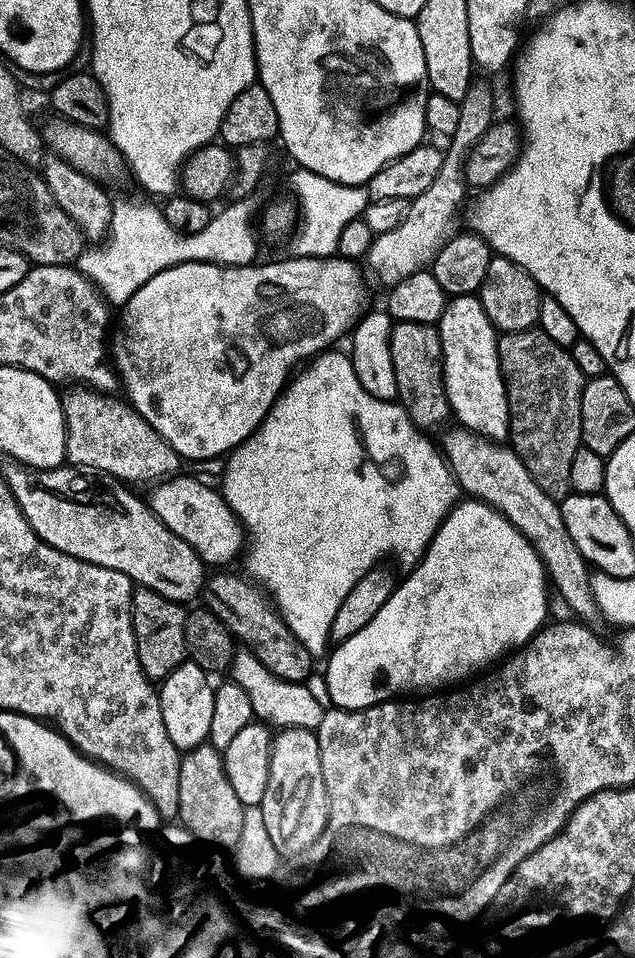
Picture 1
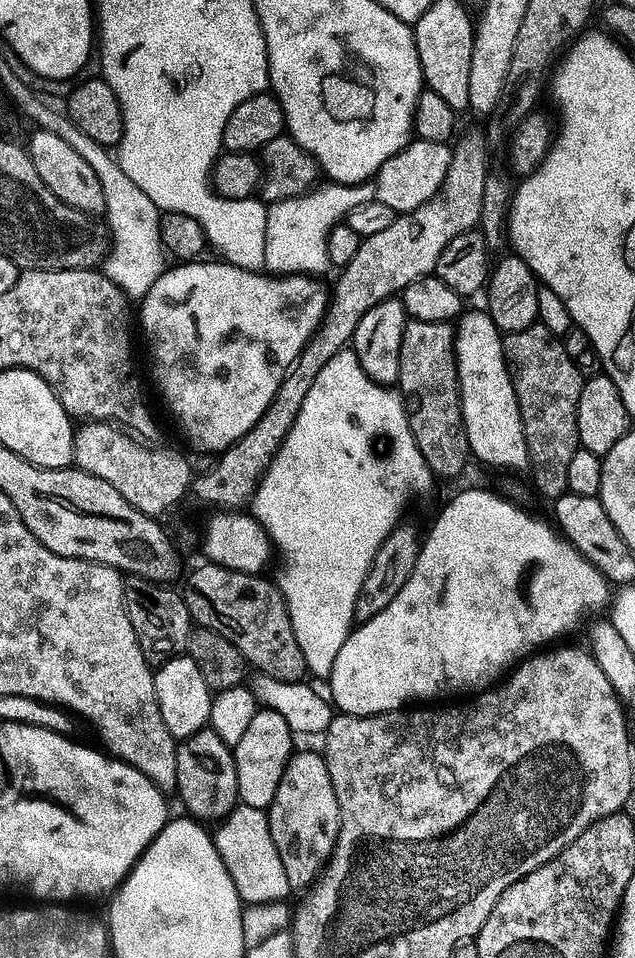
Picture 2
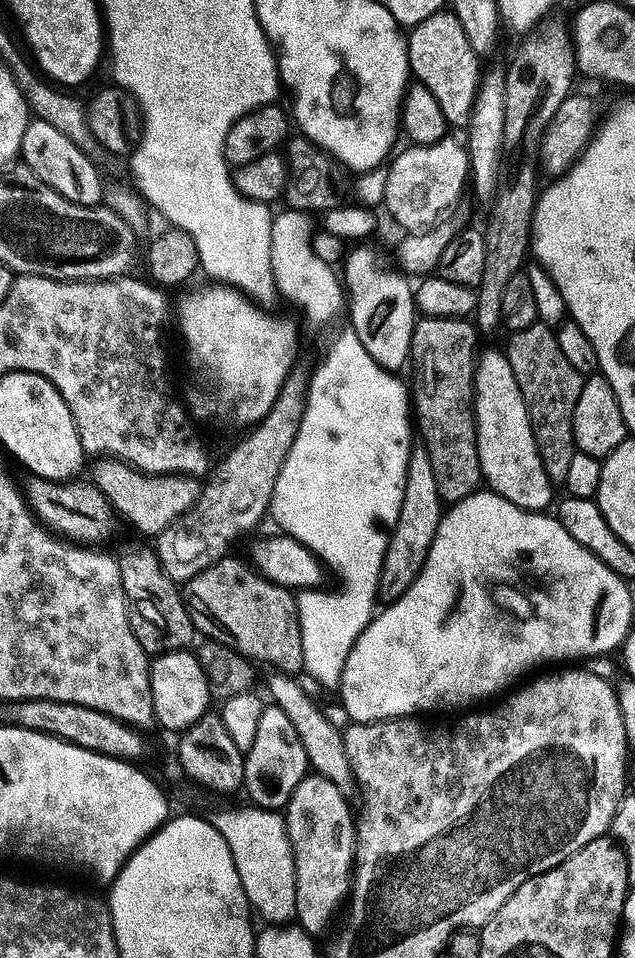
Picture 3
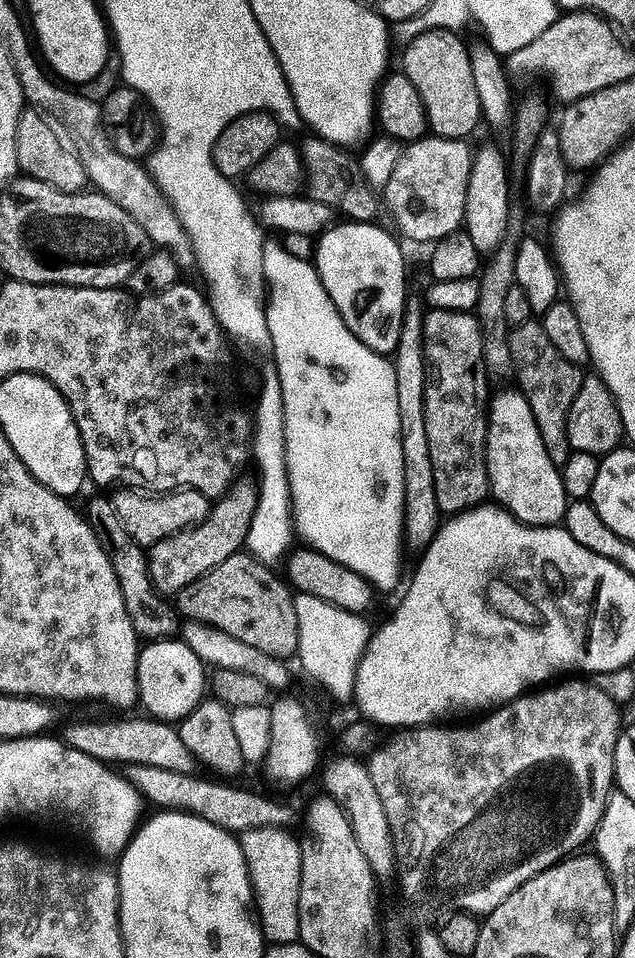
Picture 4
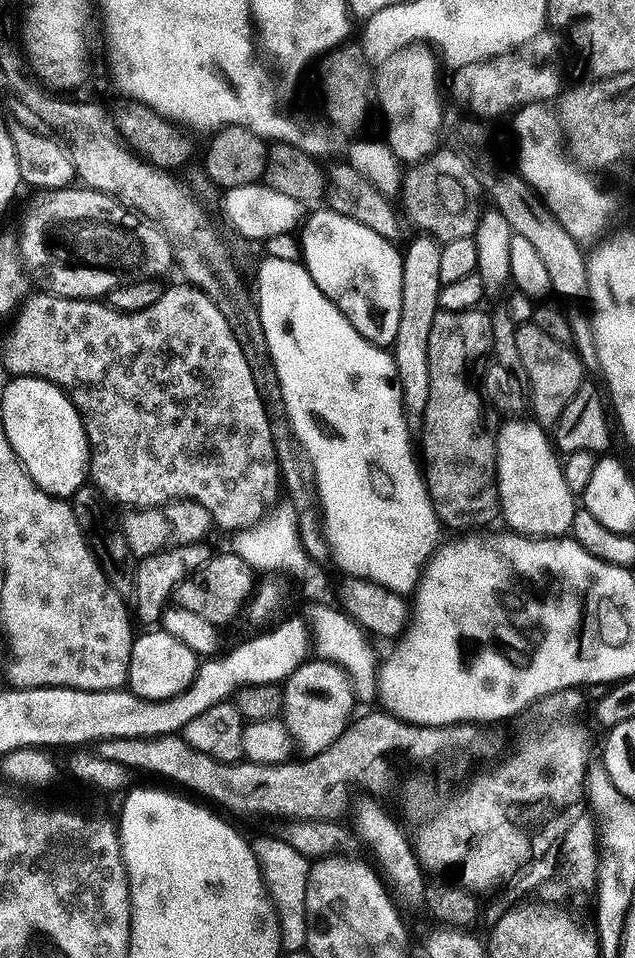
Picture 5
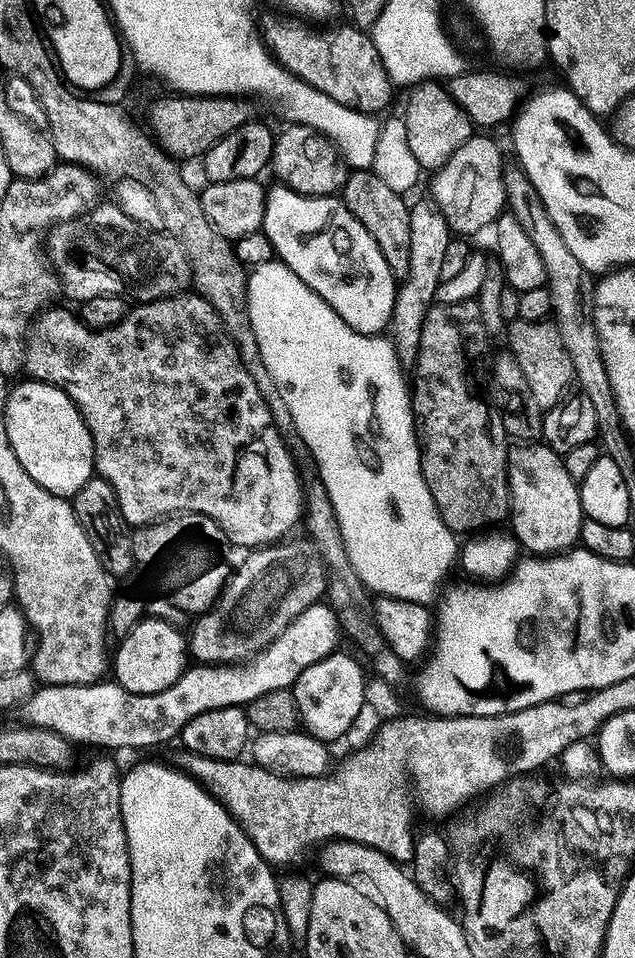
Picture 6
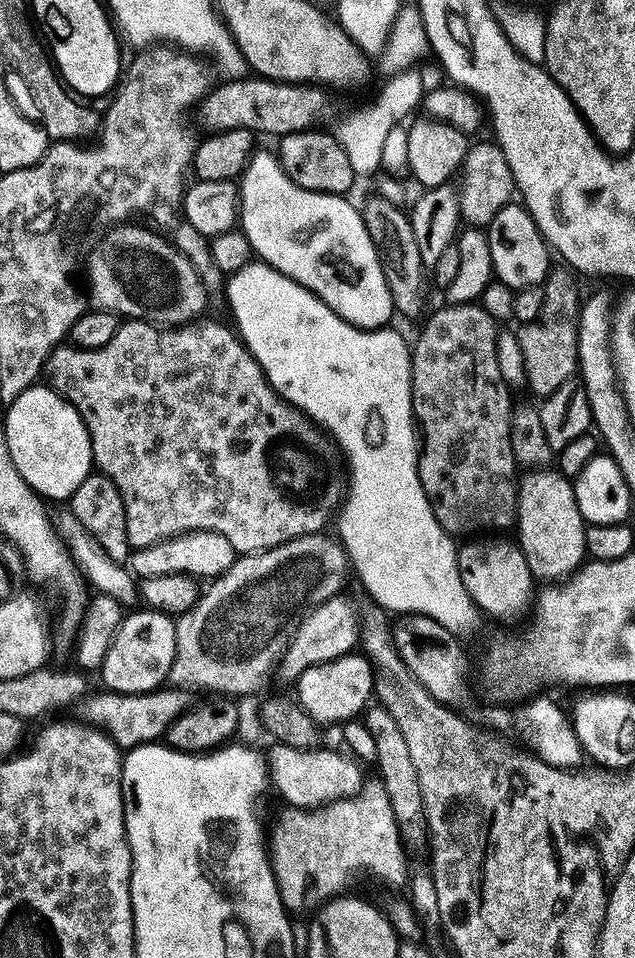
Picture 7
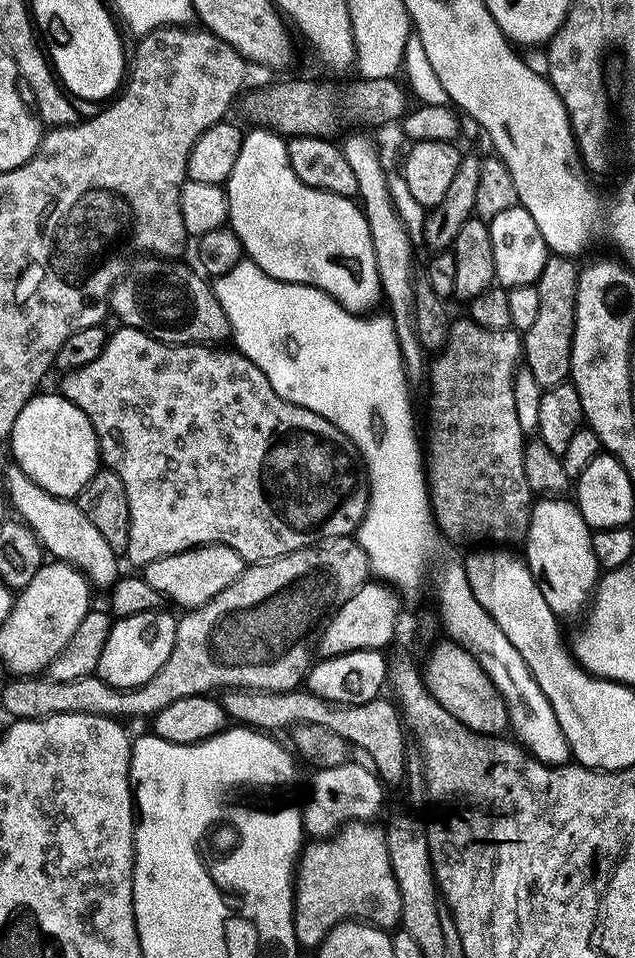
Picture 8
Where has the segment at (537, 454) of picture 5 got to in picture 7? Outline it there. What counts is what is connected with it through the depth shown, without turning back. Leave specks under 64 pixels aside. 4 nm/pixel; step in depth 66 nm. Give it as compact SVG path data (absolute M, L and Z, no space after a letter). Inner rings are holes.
M532 470L520 480L518 545L537 581L563 582L576 575L589 559L586 534L589 525L578 510L573 481L556 470Z

